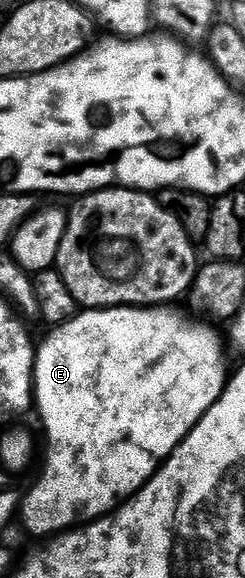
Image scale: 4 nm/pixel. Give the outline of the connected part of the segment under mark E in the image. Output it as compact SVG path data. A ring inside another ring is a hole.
M120 306L118 308L93 308L90 310L83 310L76 314L69 322L52 327L51 332L43 340L43 345L38 345L35 353L35 370L33 373L33 381L37 384L37 394L35 396L35 407L39 409L39 419L41 421L41 428L45 435L49 438L49 463L47 464L47 475L39 481L39 487L34 487L33 490L27 493L27 496L22 500L21 516L23 514L23 524L35 536L43 536L42 538L50 538L58 533L74 529L80 523L79 516L84 516L84 521L90 522L99 519L100 516L106 516L109 512L114 512L116 508L125 500L130 500L136 492L140 492L151 477L159 470L160 464L173 454L173 450L178 444L194 430L197 422L201 422L201 418L211 407L217 402L217 398L221 398L223 387L227 384L229 379L229 371L227 372L227 356L223 353L223 340L210 328L207 324L198 324L195 320L190 320L187 316L182 316L179 312L174 312L174 307L171 306Z

